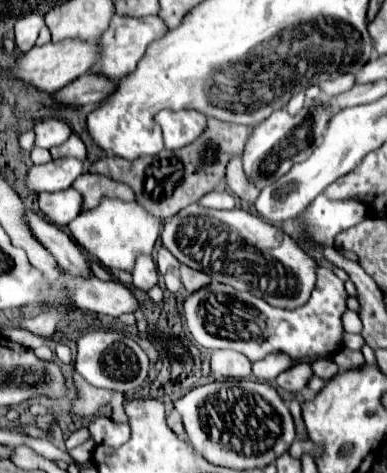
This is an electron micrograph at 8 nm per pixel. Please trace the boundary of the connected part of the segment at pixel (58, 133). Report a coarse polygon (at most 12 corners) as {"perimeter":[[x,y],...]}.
{"perimeter":[[60,120],[34,126],[34,148],[66,142],[70,128]]}

